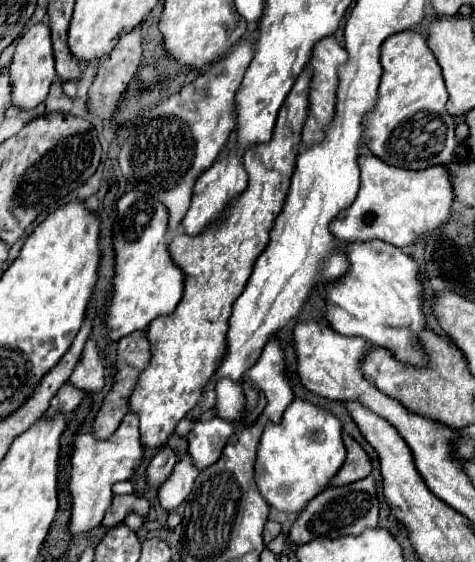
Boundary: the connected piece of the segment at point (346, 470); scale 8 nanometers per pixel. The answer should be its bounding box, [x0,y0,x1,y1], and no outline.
[331,434,373,486]

